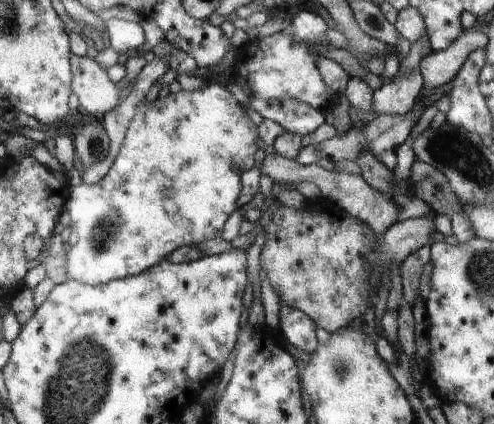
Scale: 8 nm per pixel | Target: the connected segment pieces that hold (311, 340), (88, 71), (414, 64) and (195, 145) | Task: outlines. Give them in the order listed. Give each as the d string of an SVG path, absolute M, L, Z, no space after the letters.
M280 305L279 333L296 348L311 354L319 344L314 322L300 310Z
M74 56L70 62L73 64L73 92L79 101L79 110L92 119L101 119L119 104L123 96L94 60Z
M424 35L411 43L406 58L401 57L399 70L388 84L373 92L372 112L378 115L406 115L416 106L417 97L423 89L420 62L431 51L430 39Z
M205 79L202 88L168 94L166 98L158 97L154 102L143 101L138 107L133 122L128 126L124 143L118 152L113 166L103 177L101 182L94 185L76 186L71 191L70 205L67 212L70 214L71 227L76 229L78 242L67 247L66 251L66 277L68 280L89 286L106 285L109 281L138 275L153 268L167 259L178 248L200 245L201 243L221 238L224 225L228 217L237 210L237 200L241 192L240 171L249 171L255 163L255 153L260 146L259 126L256 126L241 107L240 95L233 87L227 87L220 82L211 82Z

